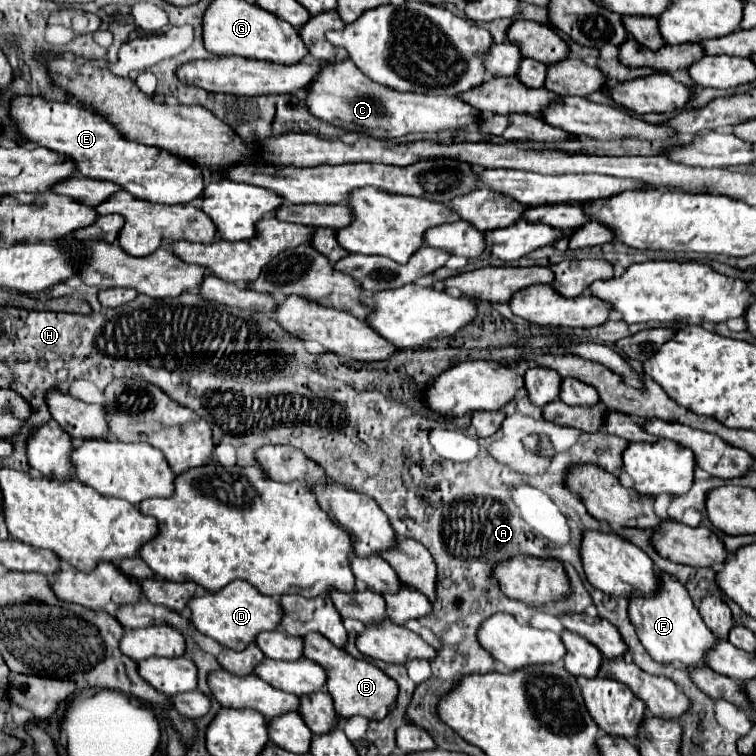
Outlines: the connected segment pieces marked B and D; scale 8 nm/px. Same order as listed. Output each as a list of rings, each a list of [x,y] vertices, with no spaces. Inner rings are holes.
[[[308,633],[304,641],[306,641],[304,657],[316,661],[322,669],[326,669],[326,689],[334,699],[334,709],[338,717],[348,719],[352,715],[362,715],[366,719],[380,721],[390,713],[390,707],[396,703],[398,695],[398,685],[394,679],[382,673],[376,665],[364,659],[354,659],[344,649],[330,645],[330,641],[326,641],[326,637],[322,637],[320,633]]]
[[[232,581],[230,585],[226,585],[226,589],[220,589],[218,593],[206,591],[204,595],[196,595],[192,597],[188,609],[190,623],[202,635],[216,639],[220,645],[234,651],[246,649],[246,645],[252,643],[260,631],[276,629],[282,619],[282,609],[276,597],[266,597],[258,593],[258,589],[254,589],[254,585],[246,581]]]

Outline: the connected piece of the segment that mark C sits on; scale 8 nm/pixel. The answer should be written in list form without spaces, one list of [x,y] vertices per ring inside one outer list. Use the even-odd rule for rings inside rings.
[[[350,59],[338,63],[322,63],[316,81],[306,89],[304,105],[308,111],[346,131],[364,133],[380,139],[402,137],[408,133],[440,133],[456,131],[464,125],[476,125],[478,111],[458,97],[434,97],[422,93],[402,93],[370,81]]]

